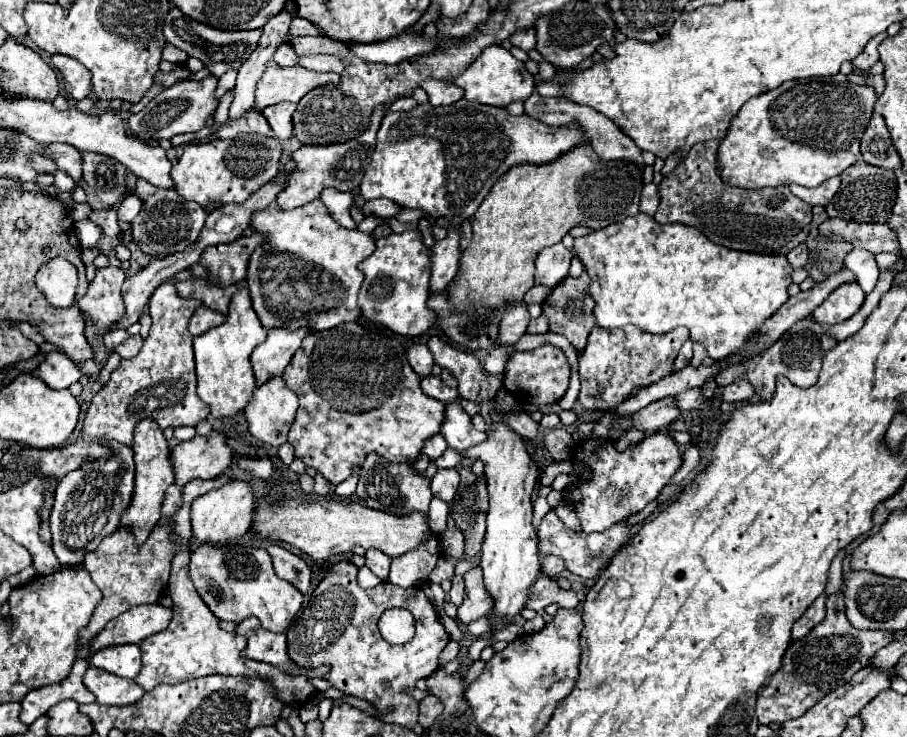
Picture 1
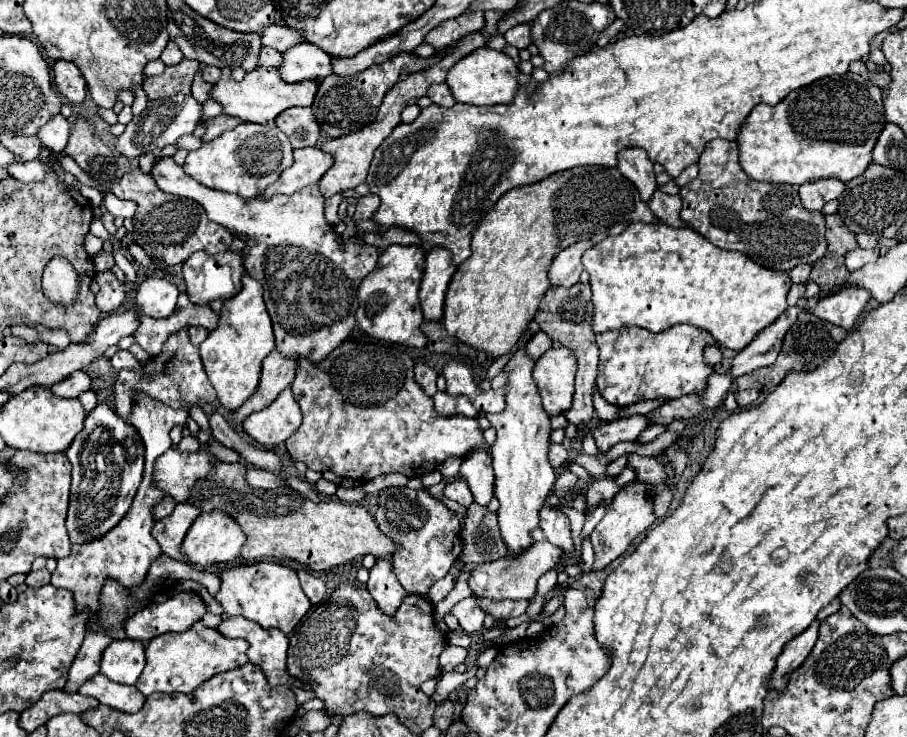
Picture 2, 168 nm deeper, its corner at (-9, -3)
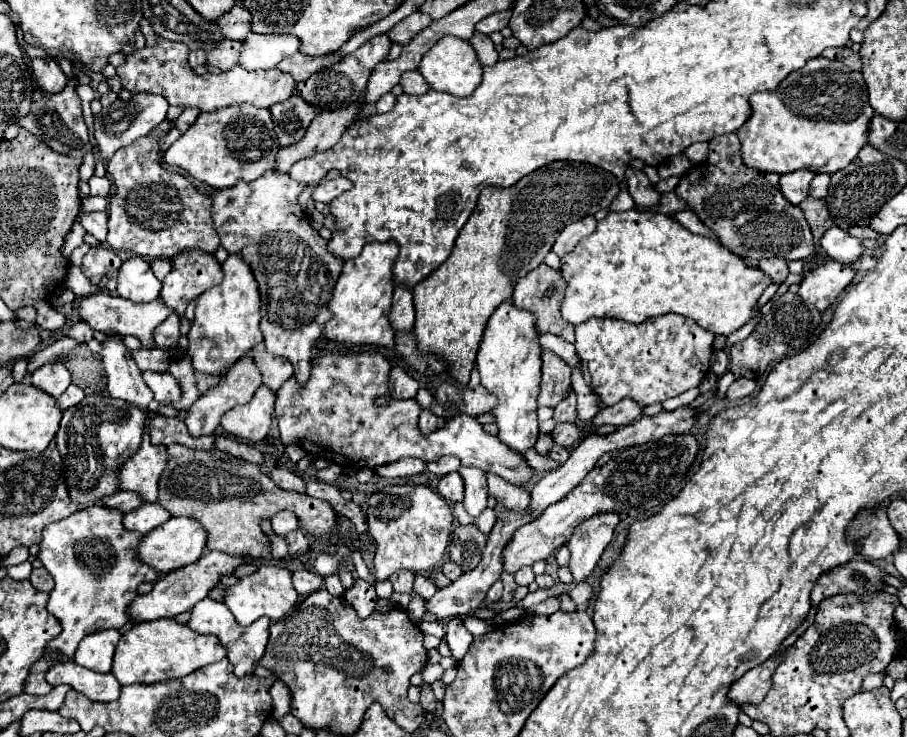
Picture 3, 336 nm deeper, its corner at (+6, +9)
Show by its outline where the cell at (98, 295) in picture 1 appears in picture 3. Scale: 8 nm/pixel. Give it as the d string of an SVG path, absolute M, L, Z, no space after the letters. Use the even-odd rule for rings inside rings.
M91 247L89 253L83 257L83 273L85 277L95 277L95 275L107 275L115 269L121 267L121 259L115 255L115 251L105 249L105 247Z

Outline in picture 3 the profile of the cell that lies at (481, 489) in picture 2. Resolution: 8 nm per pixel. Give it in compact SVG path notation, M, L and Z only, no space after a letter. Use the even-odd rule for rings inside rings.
M459 467L459 475L465 481L465 499L463 505L471 517L479 517L487 507L487 489L485 489L485 471L477 467Z

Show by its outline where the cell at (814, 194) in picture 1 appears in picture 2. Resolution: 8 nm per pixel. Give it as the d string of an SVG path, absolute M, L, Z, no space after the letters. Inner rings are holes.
M820 179L820 181L812 181L812 183L804 183L800 185L800 199L802 205L808 211L820 211L828 201L838 199L840 193L844 191L844 183L836 181L836 179Z

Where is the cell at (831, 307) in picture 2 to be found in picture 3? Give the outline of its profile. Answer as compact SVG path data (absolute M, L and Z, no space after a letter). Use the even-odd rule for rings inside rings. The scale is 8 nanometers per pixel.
M827 261L803 277L797 293L805 303L811 303L819 311L825 311L839 297L839 293L853 281L853 277L855 271L849 265Z

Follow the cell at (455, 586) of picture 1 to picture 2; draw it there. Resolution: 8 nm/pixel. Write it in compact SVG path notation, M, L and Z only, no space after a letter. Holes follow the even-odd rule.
M468 597L468 599L462 599L460 603L456 603L450 613L460 621L460 627L466 631L466 633L476 633L480 631L480 607L476 603L474 597Z

